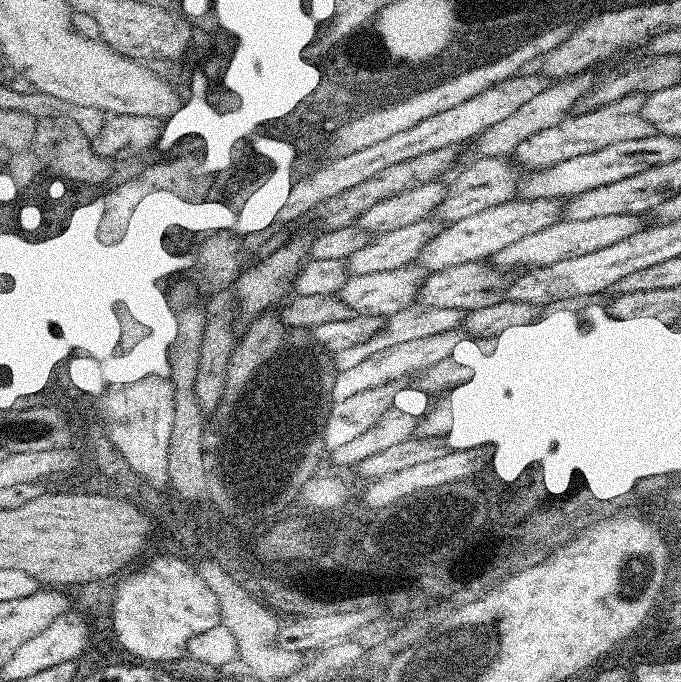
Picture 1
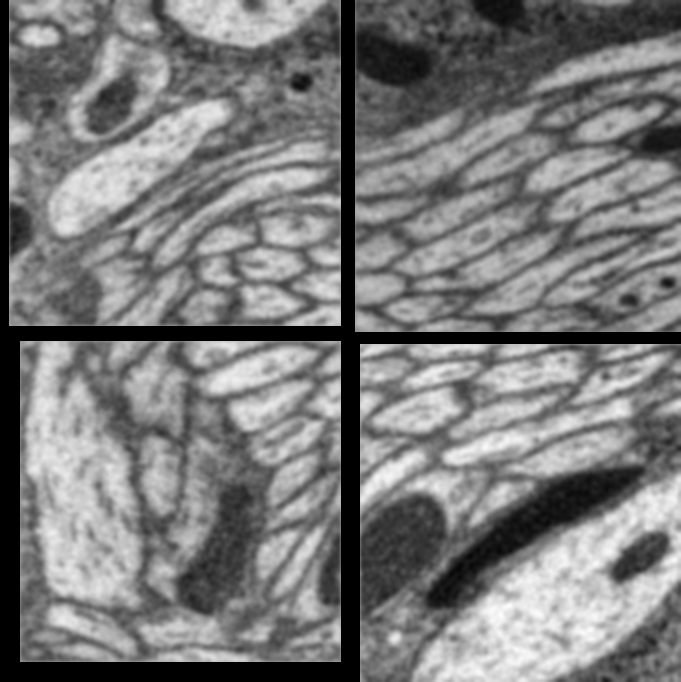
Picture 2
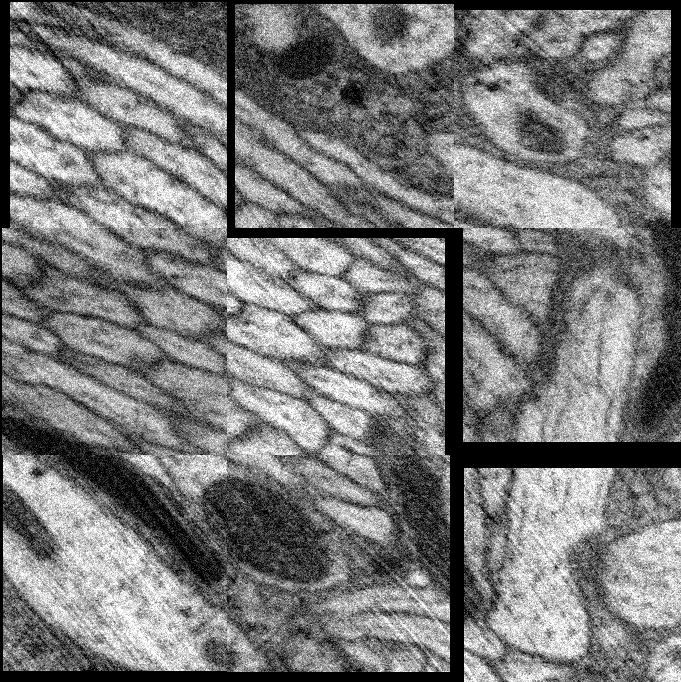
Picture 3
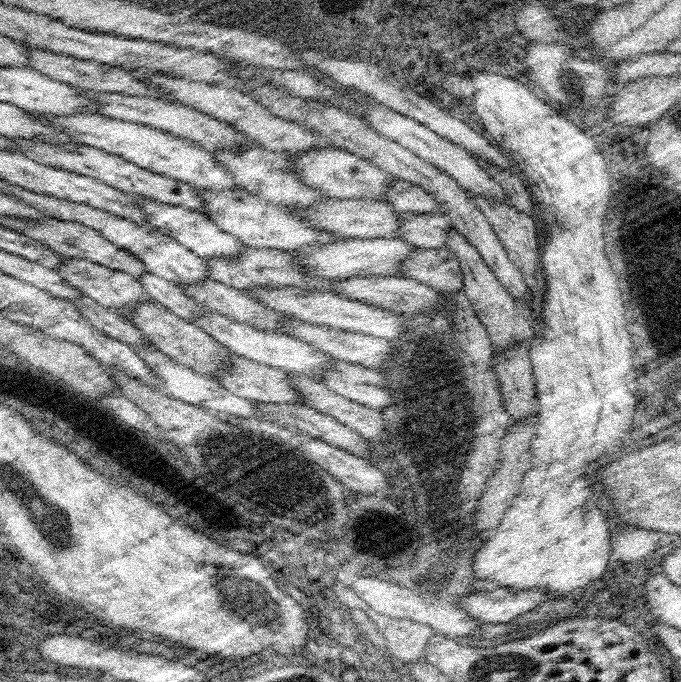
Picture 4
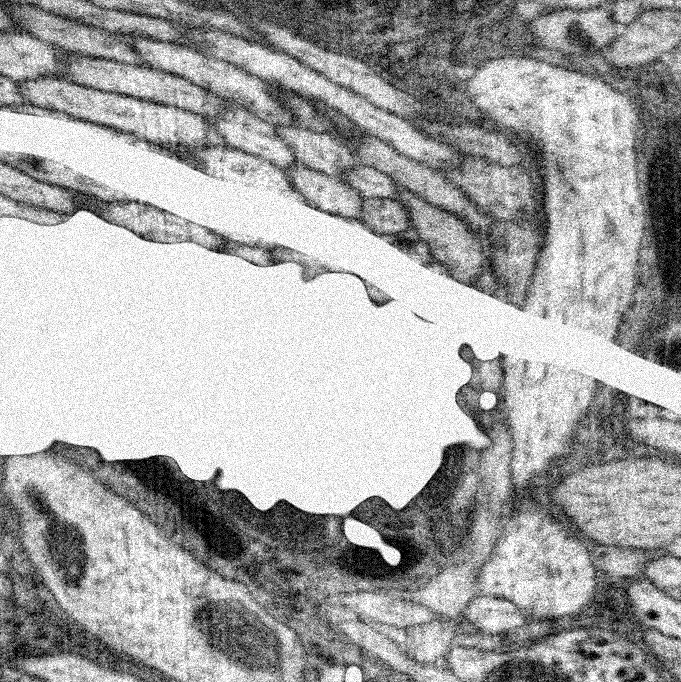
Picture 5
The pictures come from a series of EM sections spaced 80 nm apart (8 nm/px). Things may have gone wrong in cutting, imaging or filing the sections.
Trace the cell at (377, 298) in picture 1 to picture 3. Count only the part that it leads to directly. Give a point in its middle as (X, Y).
(332, 329)

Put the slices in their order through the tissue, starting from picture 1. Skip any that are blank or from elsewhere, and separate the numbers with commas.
1, 5, 4, 3, 2

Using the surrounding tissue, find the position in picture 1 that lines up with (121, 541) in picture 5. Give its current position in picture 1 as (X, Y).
(580, 564)

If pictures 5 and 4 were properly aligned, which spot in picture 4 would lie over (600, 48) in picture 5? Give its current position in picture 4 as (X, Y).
(590, 109)

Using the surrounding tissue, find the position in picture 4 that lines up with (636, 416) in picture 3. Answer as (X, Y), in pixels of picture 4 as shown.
(653, 374)

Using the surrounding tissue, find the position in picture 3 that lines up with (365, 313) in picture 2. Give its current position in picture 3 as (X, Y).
(268, 320)

